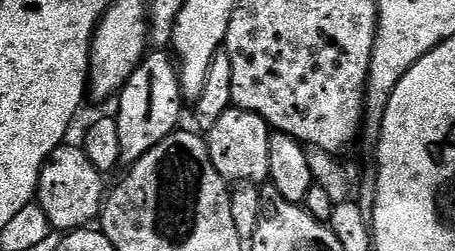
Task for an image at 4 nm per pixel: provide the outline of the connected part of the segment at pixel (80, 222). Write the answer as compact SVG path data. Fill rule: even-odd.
M67 141L62 146L52 149L52 153L48 157L48 161L43 165L40 173L40 181L38 182L38 194L36 196L36 205L40 209L44 209L44 217L48 217L51 228L58 233L69 233L72 231L81 231L89 228L90 223L99 218L102 214L102 204L106 201L108 194L108 183L104 180L103 172L96 169L96 165L92 165L92 161L88 161L88 153L84 153L81 145L72 145L73 142Z

